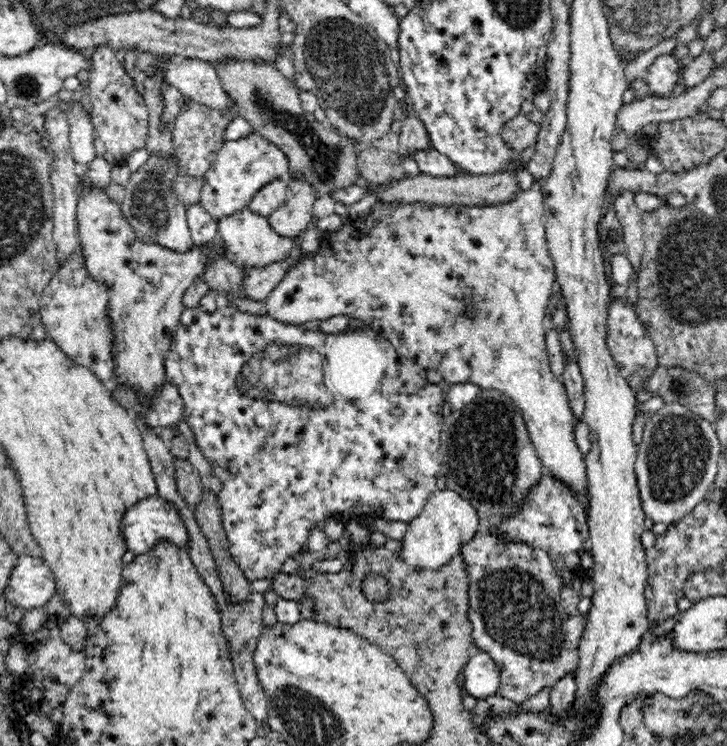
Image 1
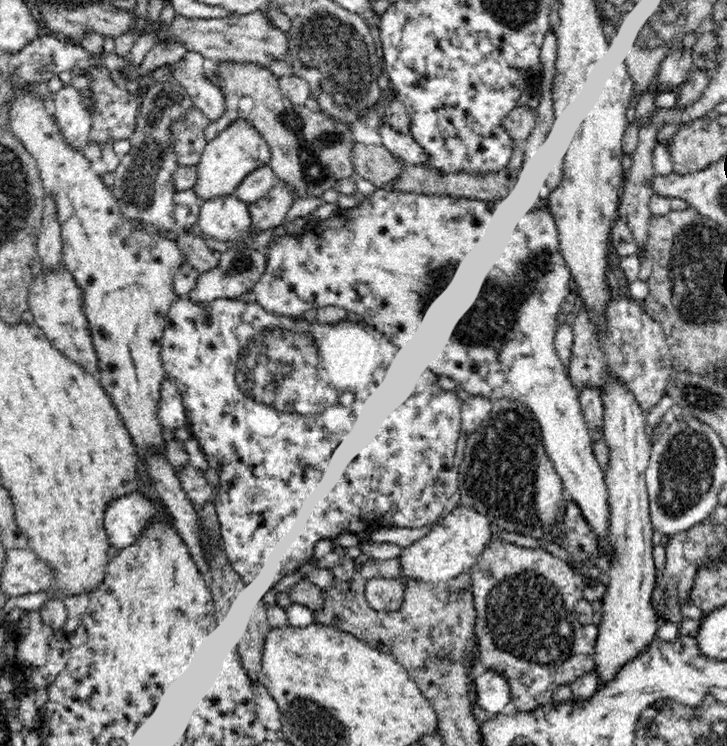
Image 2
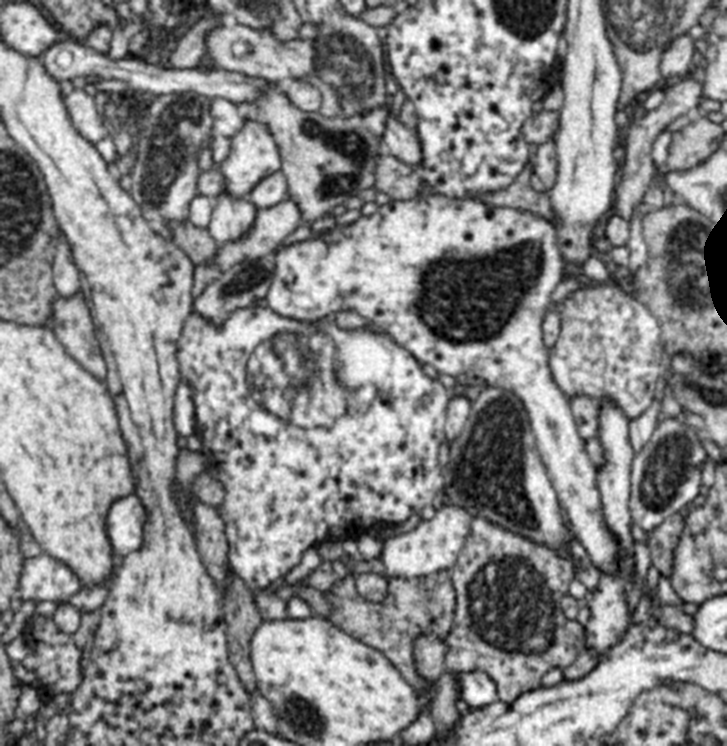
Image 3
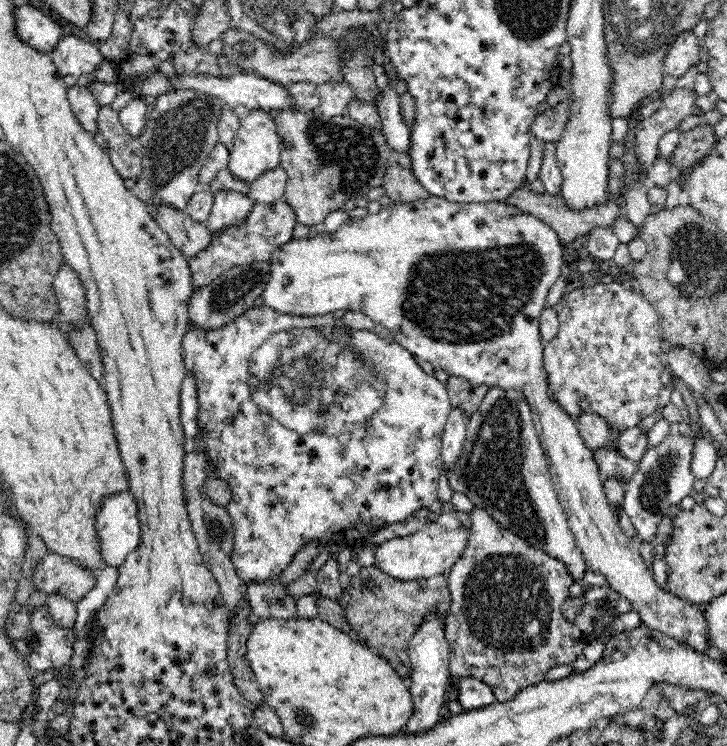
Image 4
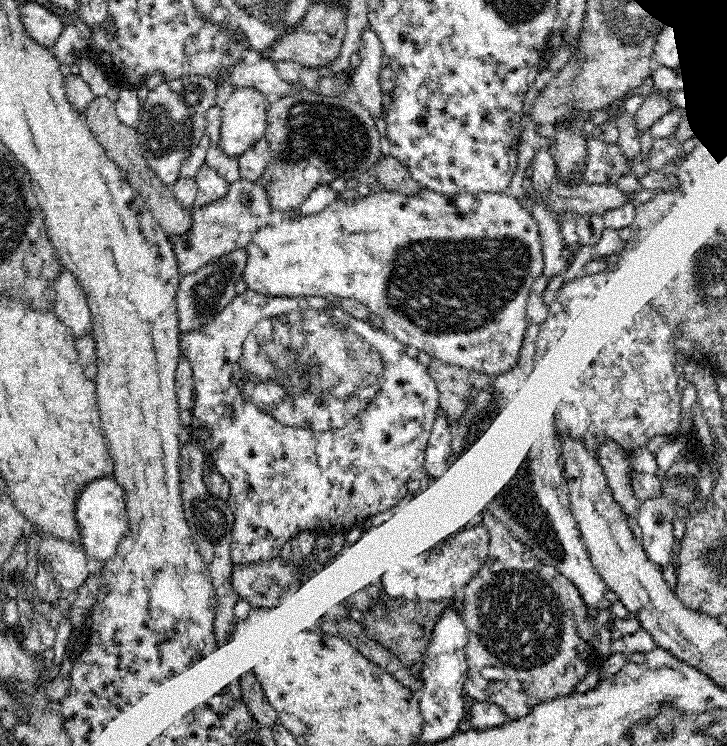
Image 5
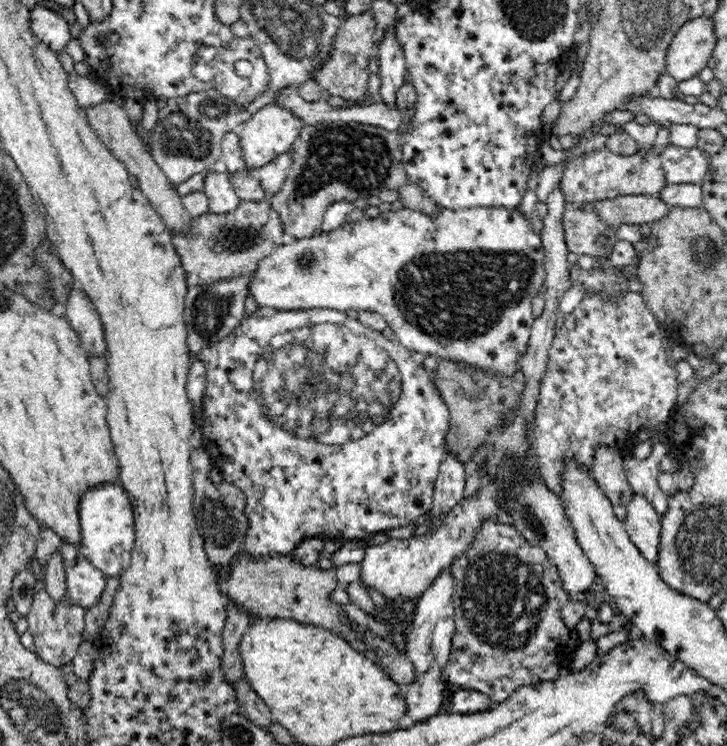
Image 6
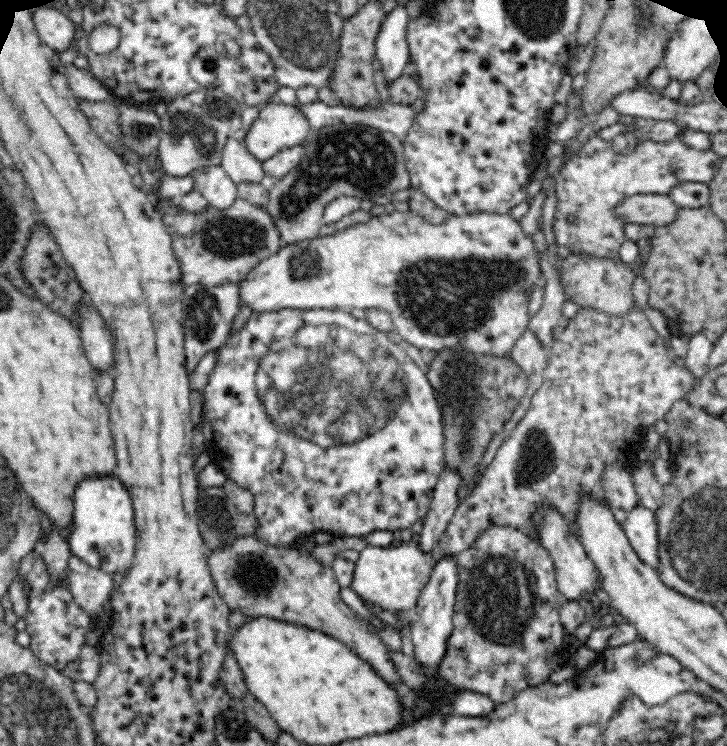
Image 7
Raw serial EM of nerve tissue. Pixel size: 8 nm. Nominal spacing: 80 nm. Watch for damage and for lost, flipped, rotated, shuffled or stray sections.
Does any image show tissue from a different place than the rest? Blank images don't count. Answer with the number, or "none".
none

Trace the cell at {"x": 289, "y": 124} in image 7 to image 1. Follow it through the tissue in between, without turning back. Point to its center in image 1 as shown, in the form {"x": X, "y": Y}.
{"x": 241, "y": 167}

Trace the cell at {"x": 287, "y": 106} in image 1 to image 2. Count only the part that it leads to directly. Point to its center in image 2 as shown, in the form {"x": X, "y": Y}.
{"x": 310, "y": 151}

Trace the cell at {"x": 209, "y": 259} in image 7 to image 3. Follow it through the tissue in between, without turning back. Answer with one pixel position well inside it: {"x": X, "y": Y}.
{"x": 272, "y": 226}

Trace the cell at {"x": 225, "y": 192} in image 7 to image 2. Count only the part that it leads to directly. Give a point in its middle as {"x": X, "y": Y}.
{"x": 227, "y": 218}

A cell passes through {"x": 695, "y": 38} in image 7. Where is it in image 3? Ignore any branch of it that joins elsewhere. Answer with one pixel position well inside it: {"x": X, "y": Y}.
{"x": 674, "y": 64}

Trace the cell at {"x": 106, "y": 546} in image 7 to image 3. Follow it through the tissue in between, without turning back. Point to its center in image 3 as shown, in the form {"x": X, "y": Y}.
{"x": 126, "y": 523}

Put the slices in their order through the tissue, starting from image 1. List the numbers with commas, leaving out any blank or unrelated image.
1, 2, 3, 4, 5, 6, 7

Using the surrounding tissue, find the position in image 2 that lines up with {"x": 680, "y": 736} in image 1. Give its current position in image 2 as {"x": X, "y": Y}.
{"x": 694, "y": 745}

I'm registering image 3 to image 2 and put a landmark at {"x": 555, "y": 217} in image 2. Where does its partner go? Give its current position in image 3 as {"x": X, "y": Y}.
{"x": 546, "y": 211}

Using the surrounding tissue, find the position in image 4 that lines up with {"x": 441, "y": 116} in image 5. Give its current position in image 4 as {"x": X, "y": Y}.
{"x": 458, "y": 134}

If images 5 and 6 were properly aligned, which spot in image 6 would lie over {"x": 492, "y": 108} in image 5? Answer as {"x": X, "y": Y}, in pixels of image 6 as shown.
{"x": 507, "y": 125}

